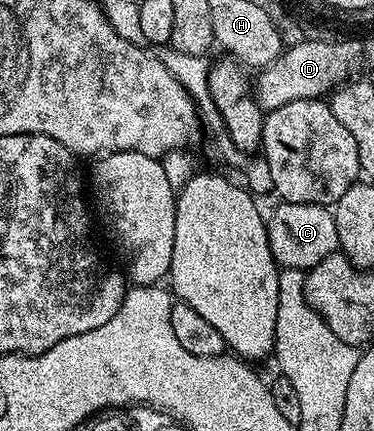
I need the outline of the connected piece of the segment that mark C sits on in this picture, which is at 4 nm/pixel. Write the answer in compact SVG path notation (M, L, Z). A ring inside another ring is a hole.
M276 203L271 216L266 217L269 250L280 269L297 268L310 270L334 252L339 251L337 222L334 211L322 204Z

